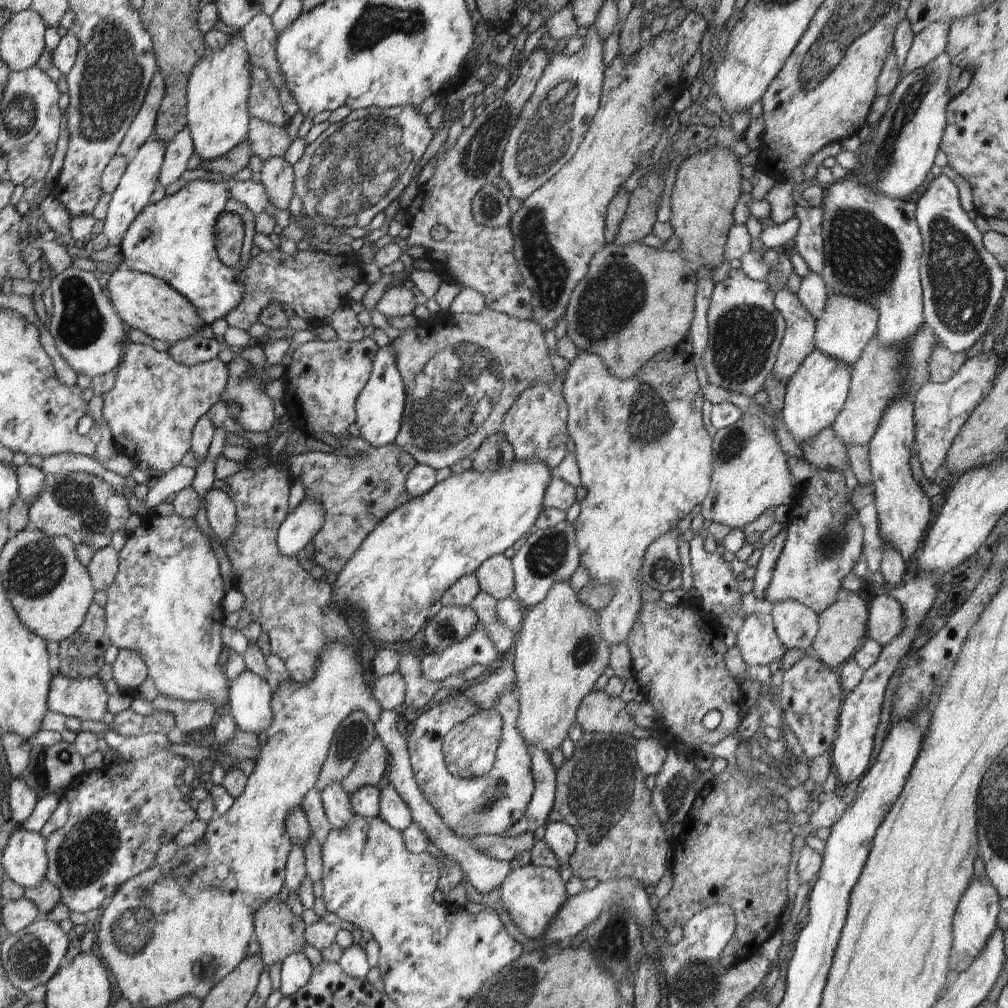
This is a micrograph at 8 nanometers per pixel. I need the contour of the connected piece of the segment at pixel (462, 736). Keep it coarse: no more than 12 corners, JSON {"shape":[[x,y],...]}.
{"shape":[[495,708],[454,725],[441,746],[448,772],[489,773],[502,727]]}

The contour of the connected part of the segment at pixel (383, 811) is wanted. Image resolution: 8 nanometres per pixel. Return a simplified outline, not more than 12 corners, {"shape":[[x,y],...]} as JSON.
{"shape":[[390,783],[381,790],[379,816],[403,832],[410,809]]}

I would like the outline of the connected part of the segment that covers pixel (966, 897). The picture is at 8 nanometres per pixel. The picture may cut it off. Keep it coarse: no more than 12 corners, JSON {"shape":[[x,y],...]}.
{"shape":[[975,876],[953,916],[952,968],[962,972],[997,927],[1000,896]]}

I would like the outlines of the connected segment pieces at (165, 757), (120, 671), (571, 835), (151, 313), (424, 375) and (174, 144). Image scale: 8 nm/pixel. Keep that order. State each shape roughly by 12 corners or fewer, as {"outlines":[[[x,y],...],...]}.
{"outlines":[[[180,755],[104,763],[64,791],[46,878],[100,908],[196,811]],[[120,649],[113,679],[120,690],[138,688],[149,676],[138,652]],[[568,823],[546,825],[543,841],[560,864],[569,862],[578,837]],[[122,267],[102,280],[126,327],[172,345],[205,327],[165,280]],[[484,307],[390,340],[393,442],[434,470],[472,457],[534,381],[543,328]],[[186,126],[165,148],[159,181],[167,187],[188,168],[194,154]]]}

